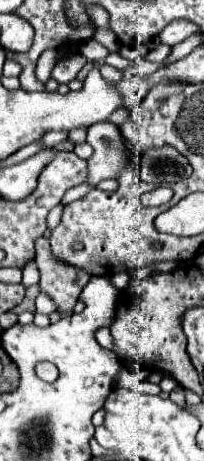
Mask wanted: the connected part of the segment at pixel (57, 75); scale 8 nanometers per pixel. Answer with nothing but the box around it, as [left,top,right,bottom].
[52,55,86,83]

